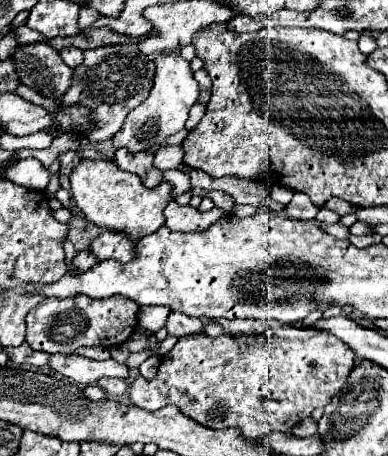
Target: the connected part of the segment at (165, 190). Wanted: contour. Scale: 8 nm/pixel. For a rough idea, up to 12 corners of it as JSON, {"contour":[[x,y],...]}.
{"contour":[[81,160],[75,206],[141,240],[165,224],[173,184],[143,188],[113,162]]}

